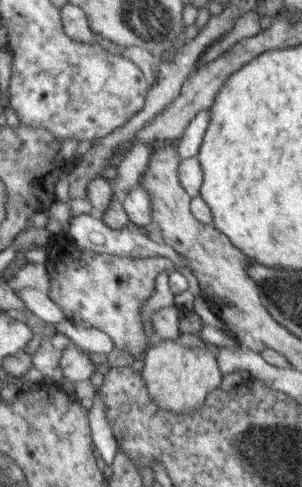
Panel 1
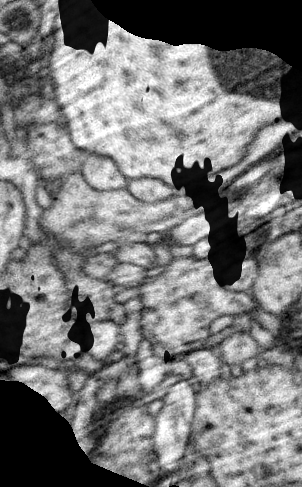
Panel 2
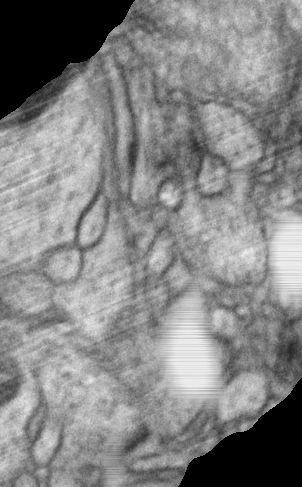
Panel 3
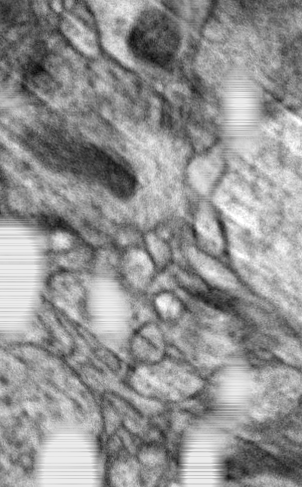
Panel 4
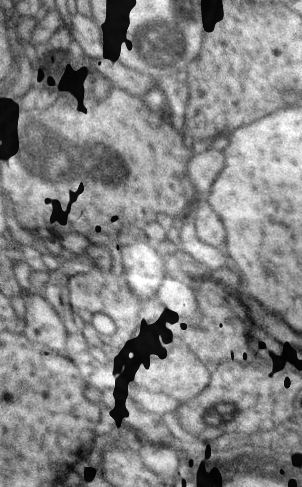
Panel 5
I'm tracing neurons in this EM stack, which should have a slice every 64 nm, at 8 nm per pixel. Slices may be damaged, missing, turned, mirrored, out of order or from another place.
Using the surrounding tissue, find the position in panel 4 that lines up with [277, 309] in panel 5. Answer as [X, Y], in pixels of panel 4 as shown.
[281, 315]

